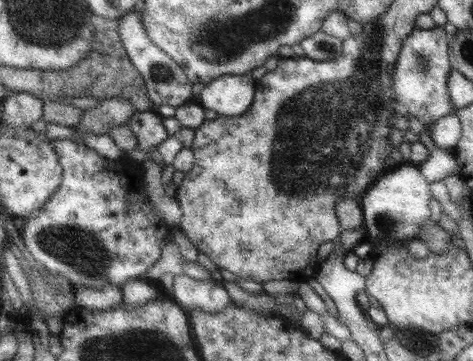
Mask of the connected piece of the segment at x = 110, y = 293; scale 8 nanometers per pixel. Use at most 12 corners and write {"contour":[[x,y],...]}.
{"contour":[[120,285],[77,287],[75,305],[108,311],[122,303]]}

